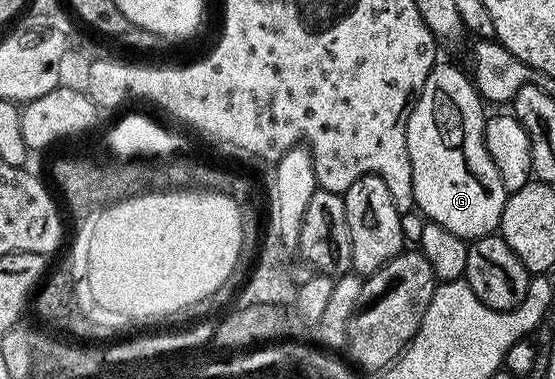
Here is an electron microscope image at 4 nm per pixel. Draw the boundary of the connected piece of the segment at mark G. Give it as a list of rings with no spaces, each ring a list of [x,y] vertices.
[[[437,63],[427,75],[406,125],[407,151],[413,172],[412,204],[418,205],[416,208],[422,218],[432,224],[447,227],[447,231],[459,235],[466,243],[472,243],[479,237],[491,236],[500,230],[507,196],[503,179],[499,179],[499,171],[495,163],[491,163],[491,155],[485,146],[487,112],[484,107],[483,98],[466,70],[464,73],[453,65]]]

